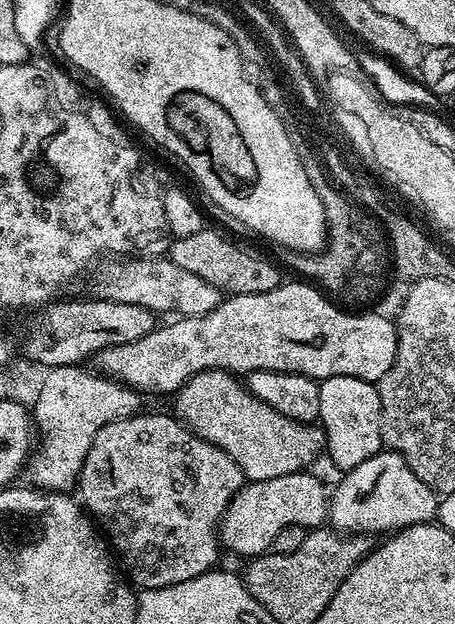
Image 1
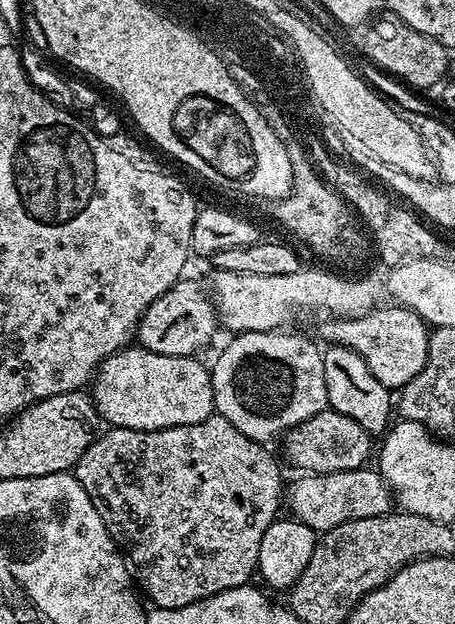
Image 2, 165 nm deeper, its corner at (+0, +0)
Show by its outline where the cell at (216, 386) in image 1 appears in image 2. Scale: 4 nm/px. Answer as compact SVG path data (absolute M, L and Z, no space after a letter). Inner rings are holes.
M326 407L314 418L302 422L297 428L285 432L282 437L284 456L304 474L334 474L355 468L365 467L369 463L368 455L373 455L373 433L362 430L354 418L346 418L346 414L338 414L334 409Z

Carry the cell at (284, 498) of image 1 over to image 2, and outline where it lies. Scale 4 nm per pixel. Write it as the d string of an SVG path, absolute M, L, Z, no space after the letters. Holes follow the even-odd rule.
M365 466L335 472L334 474L304 474L286 488L286 508L291 515L310 526L318 534L331 530L352 519L374 518L375 515L386 515L393 511L394 497L388 483L380 476L379 471Z

